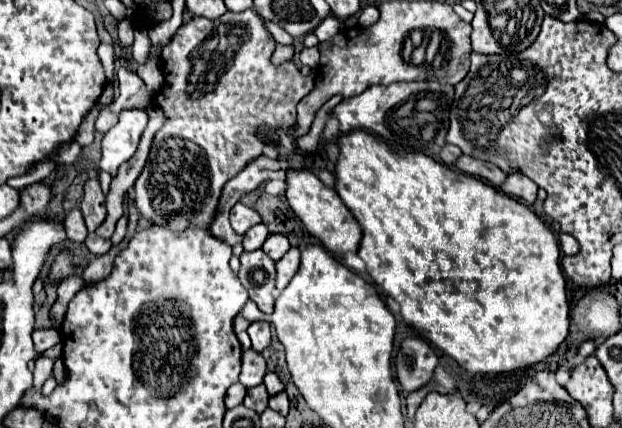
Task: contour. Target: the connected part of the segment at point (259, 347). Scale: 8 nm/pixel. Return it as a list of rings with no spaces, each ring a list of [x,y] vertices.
[[[256,321],[248,327],[248,335],[252,339],[252,349],[262,353],[270,345],[270,325],[266,321]]]

